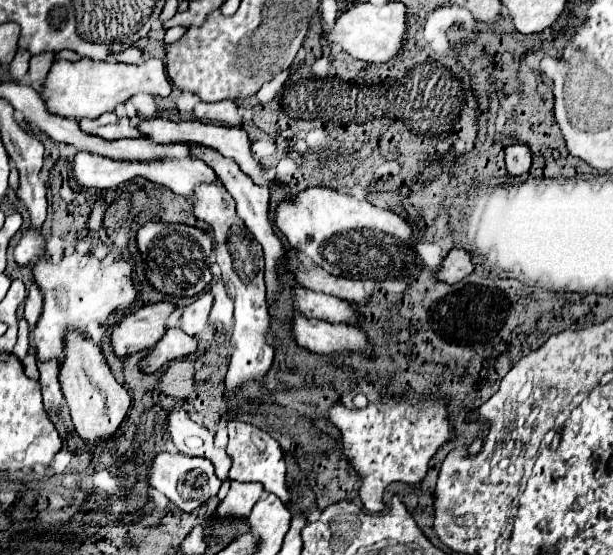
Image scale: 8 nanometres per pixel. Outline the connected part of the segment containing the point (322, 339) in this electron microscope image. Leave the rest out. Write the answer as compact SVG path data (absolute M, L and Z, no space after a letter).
M295 315L291 321L291 335L295 343L311 353L339 353L339 351L369 351L365 333L345 323L329 323L321 319L305 319Z

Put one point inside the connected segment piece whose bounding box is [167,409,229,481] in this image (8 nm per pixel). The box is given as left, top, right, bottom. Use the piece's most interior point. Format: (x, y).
(192, 439)

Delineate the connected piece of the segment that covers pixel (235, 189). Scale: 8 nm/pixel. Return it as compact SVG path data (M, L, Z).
M193 145L191 151L189 151L191 157L203 161L205 165L209 165L217 179L223 183L223 187L229 191L229 195L235 199L237 203L237 213L239 217L245 221L247 229L253 233L253 237L261 243L263 247L263 253L265 253L265 283L267 283L267 303L273 303L273 295L281 291L281 285L279 285L279 279L277 279L277 273L275 269L281 267L281 261L277 261L281 255L283 255L283 245L281 241L277 239L277 235L273 233L273 225L269 221L269 187L263 187L263 185L257 185L251 177L247 177L245 173L241 173L241 169L237 169L237 163L235 161L229 161L225 157L221 157L217 151L213 149L207 149L207 147L201 147L201 145Z

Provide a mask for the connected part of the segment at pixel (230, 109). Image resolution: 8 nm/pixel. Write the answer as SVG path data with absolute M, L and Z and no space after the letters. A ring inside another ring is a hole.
M219 101L219 103L197 103L191 115L199 121L219 121L227 125L239 125L241 115L233 101Z

